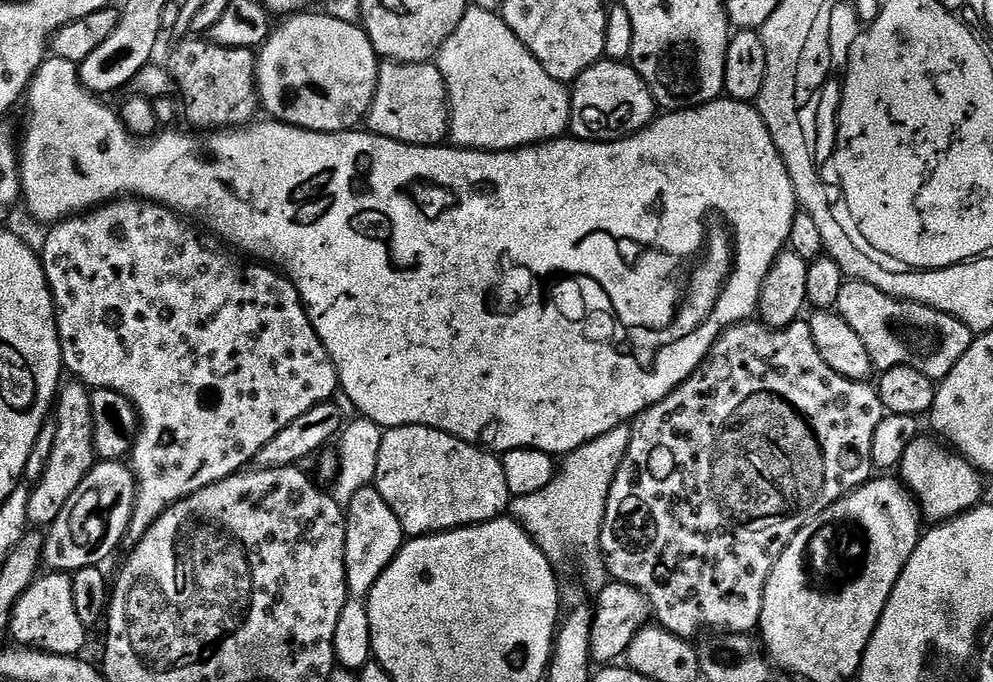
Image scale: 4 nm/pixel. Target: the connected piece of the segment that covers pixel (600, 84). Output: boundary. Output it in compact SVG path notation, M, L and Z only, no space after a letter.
M607 58L590 66L571 85L572 123L570 132L577 140L624 140L627 136L635 136L647 124L651 124L658 115L656 99L648 89L648 83L636 73L631 63Z

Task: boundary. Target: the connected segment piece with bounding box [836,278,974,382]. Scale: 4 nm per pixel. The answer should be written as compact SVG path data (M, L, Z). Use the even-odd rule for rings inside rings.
M845 279L836 308L840 316L850 322L854 334L858 334L858 338L862 338L862 342L866 342L866 350L872 359L873 369L880 372L890 370L894 366L914 366L914 370L922 370L922 374L939 382L946 379L950 370L954 370L958 358L962 358L962 354L966 354L966 350L974 339L972 329L966 327L958 318L937 308L916 304L913 300L901 300L900 297L886 294L882 290L878 290L878 286L870 286L861 280Z

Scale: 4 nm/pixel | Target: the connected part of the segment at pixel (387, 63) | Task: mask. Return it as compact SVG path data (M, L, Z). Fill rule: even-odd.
M384 60L366 124L377 136L398 142L427 148L443 145L450 132L450 101L439 67L432 62L404 64L401 60Z

